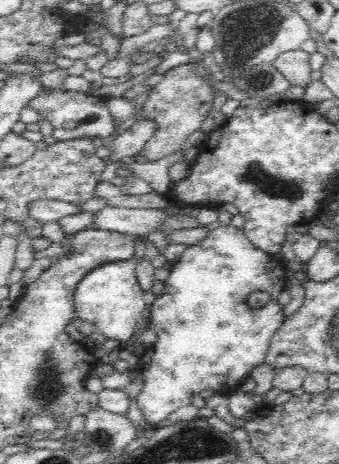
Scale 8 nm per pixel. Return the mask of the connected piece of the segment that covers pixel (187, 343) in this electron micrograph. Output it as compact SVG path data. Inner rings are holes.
M220 226L213 232L208 232L208 236L200 241L199 244L193 247L187 247L181 258L174 264L173 270L171 270L169 277L163 281L165 285L165 292L163 294L156 295L155 300L147 308L147 324L149 330L153 331L157 335L157 341L146 349L145 352L139 356L143 360L143 372L139 373L143 378L143 389L136 398L136 403L143 413L144 419L148 422L151 428L163 424L166 418L173 413L176 413L181 407L191 405L191 399L195 394L201 394L204 390L211 390L214 394L230 396L233 392L237 392L240 388L240 384L247 379L251 379L252 370L261 366L267 360L267 354L271 350L271 340L274 339L275 334L283 328L283 323L286 321L284 308L277 298L286 284L286 270L284 263L279 261L276 256L270 256L261 250L255 248L255 246L245 237L242 230L237 230L233 226ZM253 292L267 292L270 294L269 302L261 308L253 309L247 306L247 298Z

